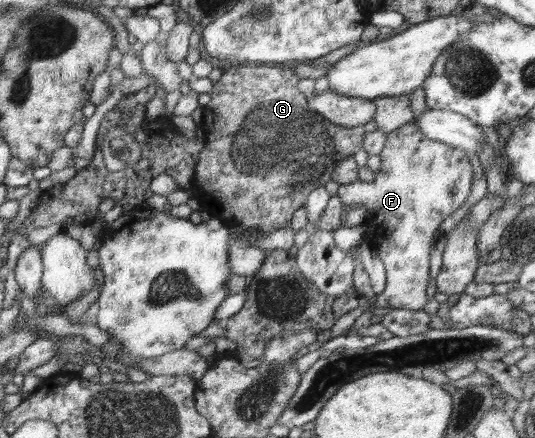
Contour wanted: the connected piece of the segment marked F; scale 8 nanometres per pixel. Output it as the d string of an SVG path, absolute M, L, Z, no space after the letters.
M415 121L388 133L379 156L381 167L374 181L358 180L338 188L336 195L342 201L340 226L344 226L350 207L366 206L366 218L374 222L376 232L384 234L382 248L377 250L386 269L386 288L376 296L375 306L420 310L428 304L428 266L438 228L470 196L474 168L465 152L428 138Z

